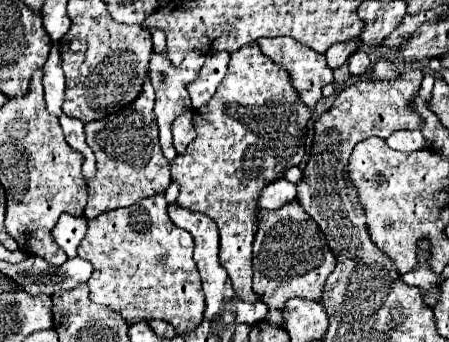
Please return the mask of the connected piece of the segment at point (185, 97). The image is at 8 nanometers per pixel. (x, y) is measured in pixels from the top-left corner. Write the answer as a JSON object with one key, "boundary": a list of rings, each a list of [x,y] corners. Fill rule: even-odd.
{"boundary":[[[154,51],[150,55],[150,77],[154,81],[154,89],[156,89],[156,103],[154,103],[154,115],[156,115],[156,121],[158,121],[158,129],[160,129],[160,145],[162,145],[162,153],[164,157],[172,159],[176,155],[174,151],[174,145],[172,145],[172,133],[170,133],[170,125],[172,121],[182,115],[184,111],[192,109],[192,101],[190,101],[190,95],[188,95],[188,89],[186,85],[192,83],[198,75],[200,75],[200,69],[204,65],[204,53],[202,51],[190,51],[184,61],[180,65],[174,65],[170,63],[170,59],[166,59],[164,53],[158,53]]]}

